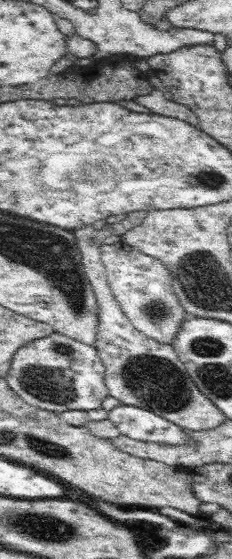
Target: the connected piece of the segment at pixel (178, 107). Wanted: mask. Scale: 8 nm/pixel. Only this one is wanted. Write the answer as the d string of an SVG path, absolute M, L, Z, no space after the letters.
M154 89L151 94L141 95L135 100L147 107L147 109L151 109L153 114L179 119L198 127L199 119L196 117L195 112L191 111L187 106L165 99L164 92L165 89L162 91Z

